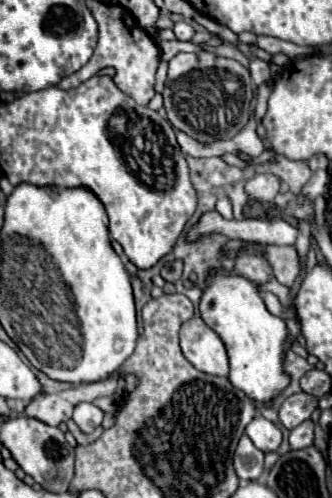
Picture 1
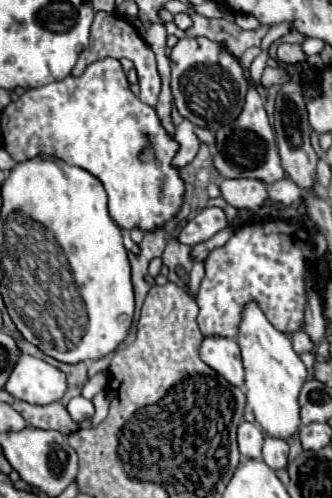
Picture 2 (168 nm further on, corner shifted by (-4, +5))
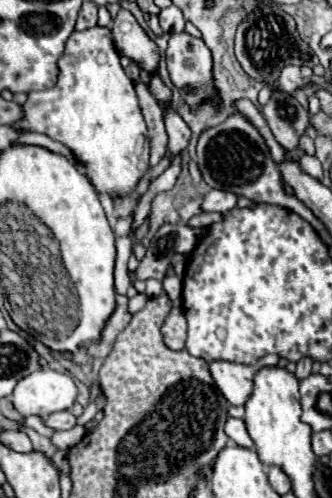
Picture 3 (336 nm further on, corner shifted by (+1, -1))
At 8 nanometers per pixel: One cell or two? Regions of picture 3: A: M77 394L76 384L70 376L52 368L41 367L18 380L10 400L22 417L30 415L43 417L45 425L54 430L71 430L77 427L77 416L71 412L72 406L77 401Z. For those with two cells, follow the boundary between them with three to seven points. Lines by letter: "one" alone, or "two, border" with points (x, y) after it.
A: two, border (70, 409), (53, 411), (43, 417)

